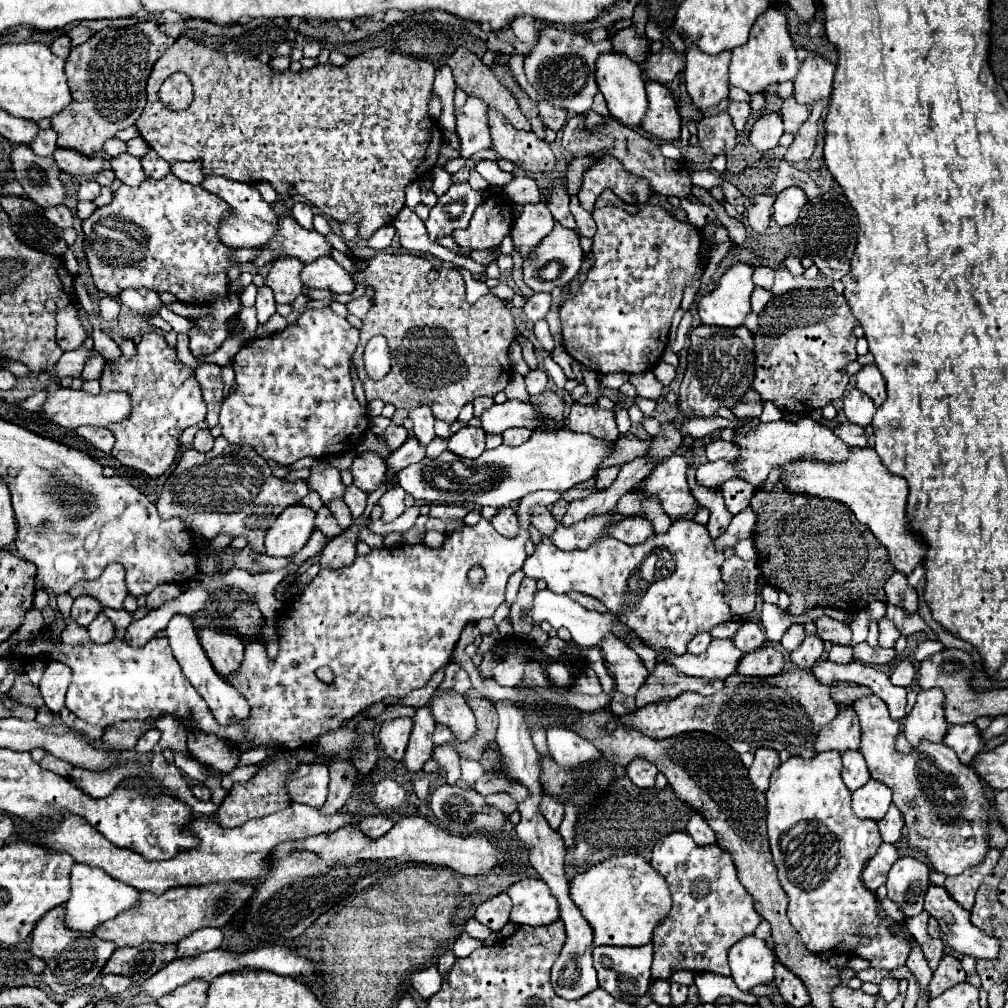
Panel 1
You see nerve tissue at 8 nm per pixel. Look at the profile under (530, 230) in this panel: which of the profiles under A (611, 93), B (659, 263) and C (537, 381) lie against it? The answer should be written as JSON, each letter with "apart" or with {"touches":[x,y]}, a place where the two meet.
{"A":"apart","B":"apart","C":"apart"}

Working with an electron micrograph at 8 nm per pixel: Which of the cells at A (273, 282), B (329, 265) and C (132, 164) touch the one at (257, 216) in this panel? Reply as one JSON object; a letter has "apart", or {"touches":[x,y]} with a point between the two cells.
{"A":"apart","B":"apart","C":"apart"}

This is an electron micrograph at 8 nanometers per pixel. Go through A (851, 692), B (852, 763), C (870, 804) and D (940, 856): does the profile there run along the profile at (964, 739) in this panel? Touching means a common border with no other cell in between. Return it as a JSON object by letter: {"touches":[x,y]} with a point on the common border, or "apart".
{"A":"apart","B":"apart","C":"apart","D":{"touches":[956,754]}}

